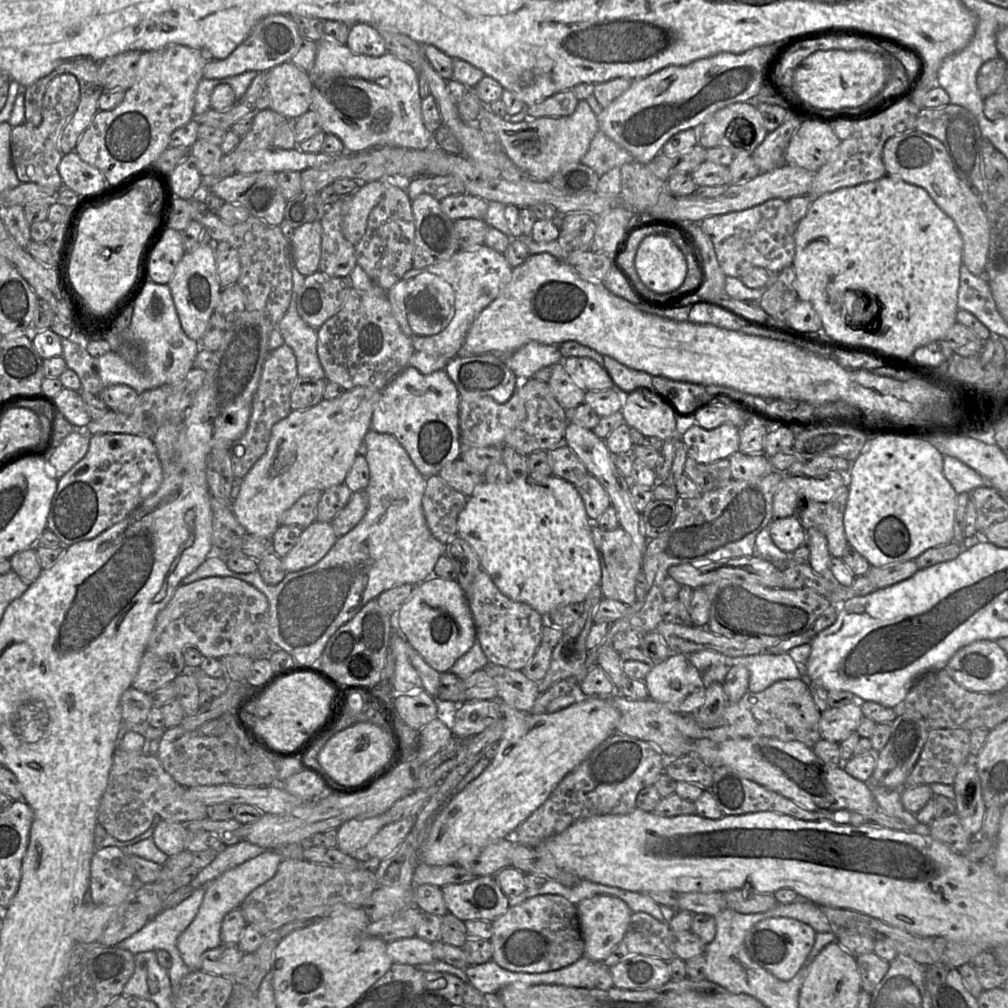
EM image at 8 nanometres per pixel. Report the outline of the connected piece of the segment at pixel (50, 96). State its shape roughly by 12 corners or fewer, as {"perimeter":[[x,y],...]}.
{"perimeter":[[70,74],[46,89],[39,126],[11,131],[21,183],[60,190],[59,139],[77,109]]}

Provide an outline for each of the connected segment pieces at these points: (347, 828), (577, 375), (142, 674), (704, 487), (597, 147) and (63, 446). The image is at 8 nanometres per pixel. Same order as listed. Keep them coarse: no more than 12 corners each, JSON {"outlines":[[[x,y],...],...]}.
{"outlines":[[[384,814],[351,819],[338,829],[338,848],[365,848],[384,827]],[[588,357],[563,366],[585,391],[615,387],[605,368]],[[146,649],[132,687],[150,694],[178,673]],[[688,457],[684,473],[702,492],[732,480],[729,459],[701,464]],[[600,130],[581,162],[598,177],[633,161],[627,150]],[[74,430],[48,457],[57,480],[86,455],[88,434]]]}

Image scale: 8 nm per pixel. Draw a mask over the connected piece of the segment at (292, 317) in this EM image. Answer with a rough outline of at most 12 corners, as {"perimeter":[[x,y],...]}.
{"perimeter":[[292,265],[289,306],[275,328],[294,352],[298,377],[325,380],[317,330],[298,315],[305,276]]}

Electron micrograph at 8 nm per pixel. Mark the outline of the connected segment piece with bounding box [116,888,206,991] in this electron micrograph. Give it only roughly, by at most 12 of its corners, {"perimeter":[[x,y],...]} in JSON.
{"perimeter":[[206,888],[163,909],[116,946],[134,955],[167,951],[172,990],[191,972],[177,938],[194,920]]}

